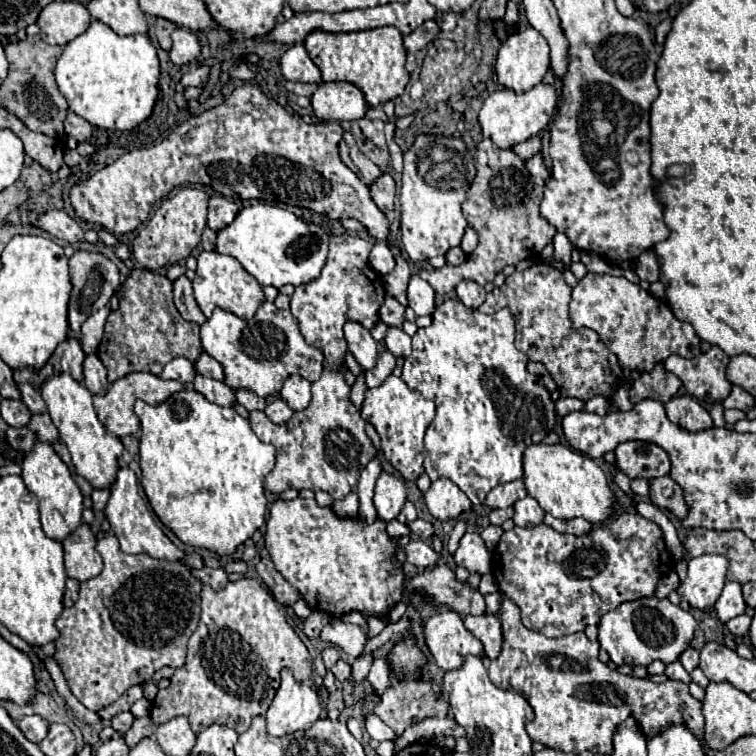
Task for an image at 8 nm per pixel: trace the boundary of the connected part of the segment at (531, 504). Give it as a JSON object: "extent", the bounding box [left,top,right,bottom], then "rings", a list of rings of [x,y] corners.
{"extent":[513,496,545,528],"rings":[[[527,496],[523,500],[517,500],[515,502],[515,516],[513,516],[513,522],[517,526],[525,526],[525,528],[533,528],[533,526],[539,526],[543,522],[543,516],[545,512],[541,510],[541,506],[535,502],[535,498]]]}

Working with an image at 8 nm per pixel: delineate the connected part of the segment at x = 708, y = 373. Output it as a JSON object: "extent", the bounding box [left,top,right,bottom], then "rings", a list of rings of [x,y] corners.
{"extent":[665,346,733,404],"rings":[[[713,346],[709,352],[699,354],[697,358],[691,358],[691,360],[681,358],[681,356],[669,356],[665,360],[665,370],[673,372],[683,382],[685,390],[691,396],[695,396],[701,402],[711,402],[713,404],[713,402],[723,402],[723,398],[727,398],[727,394],[731,392],[733,384],[727,380],[727,364],[729,364],[729,360],[731,358],[723,350]]]}

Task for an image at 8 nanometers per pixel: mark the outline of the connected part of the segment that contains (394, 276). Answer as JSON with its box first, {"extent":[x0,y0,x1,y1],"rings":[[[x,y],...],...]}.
{"extent":[385,250,417,322],"rings":[[[393,250],[393,254],[395,254],[395,260],[397,260],[397,266],[395,266],[395,270],[393,270],[391,274],[385,276],[385,292],[387,292],[389,296],[397,298],[397,300],[405,306],[405,318],[409,316],[407,312],[411,312],[413,318],[407,318],[407,320],[413,322],[417,316],[415,316],[413,310],[407,306],[407,282],[409,282],[409,278],[411,278],[411,268],[409,268],[407,260],[403,260],[403,256],[401,256],[399,250]]]}

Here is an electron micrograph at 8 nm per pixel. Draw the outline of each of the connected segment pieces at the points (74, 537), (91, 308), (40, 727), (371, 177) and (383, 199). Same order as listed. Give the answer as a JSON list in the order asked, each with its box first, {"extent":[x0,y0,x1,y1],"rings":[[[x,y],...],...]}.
[{"extent":[61,524,103,582],"rings":[[[81,524],[61,542],[65,554],[65,572],[69,578],[85,582],[101,572],[103,562],[99,552],[95,550],[95,544],[97,540],[87,524]]]},{"extent":[69,250,121,332],"rings":[[[77,250],[69,258],[69,278],[73,284],[71,302],[69,302],[69,326],[73,332],[77,332],[89,314],[107,306],[109,298],[121,286],[121,280],[119,280],[119,268],[107,256],[99,252],[85,252],[85,250]]]},{"extent":[17,714,49,744],"rings":[[[35,714],[19,720],[17,726],[31,742],[37,742],[37,744],[47,736],[47,730],[49,730],[49,724],[41,716],[35,716]]]},{"extent":[339,132,381,186],"rings":[[[349,132],[343,134],[343,140],[339,144],[339,152],[341,152],[341,160],[363,180],[363,184],[371,186],[379,176],[381,176],[381,170],[377,164],[373,164],[355,144],[353,136]]]},{"extent":[371,174,395,210],"rings":[[[383,174],[373,186],[371,186],[371,198],[373,202],[383,210],[393,210],[395,204],[395,180],[391,174]]]}]

